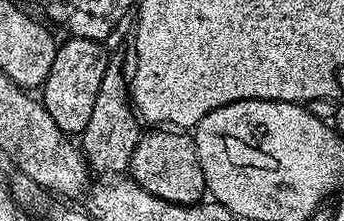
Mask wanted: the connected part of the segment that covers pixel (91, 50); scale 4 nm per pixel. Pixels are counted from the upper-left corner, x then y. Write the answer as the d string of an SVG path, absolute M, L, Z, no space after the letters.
M69 37L67 41L57 45L54 64L50 64L50 76L46 76L42 87L42 101L62 133L79 136L90 121L94 100L98 100L102 80L109 74L110 66L104 42L74 37Z

